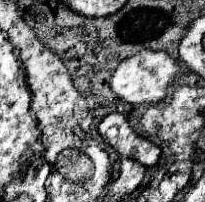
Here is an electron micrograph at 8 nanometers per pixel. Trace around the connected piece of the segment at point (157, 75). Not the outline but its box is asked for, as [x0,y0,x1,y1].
[109,51,185,105]

